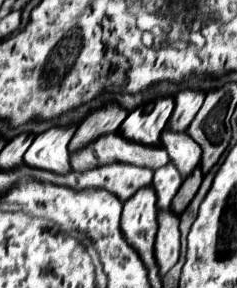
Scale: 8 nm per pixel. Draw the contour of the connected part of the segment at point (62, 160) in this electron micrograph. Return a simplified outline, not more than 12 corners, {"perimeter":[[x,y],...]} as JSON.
{"perimeter":[[75,127],[37,135],[23,163],[65,175]]}

